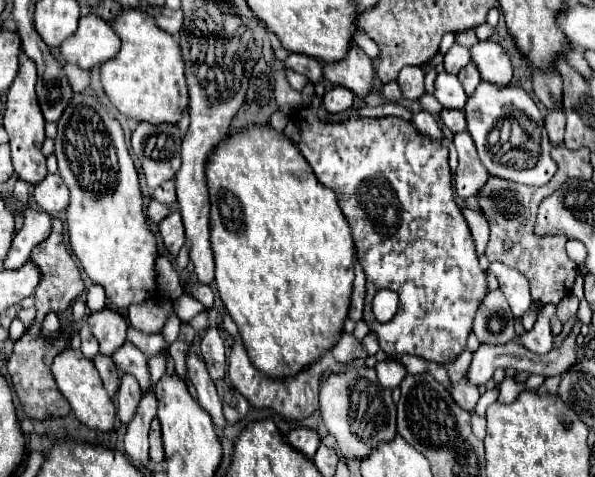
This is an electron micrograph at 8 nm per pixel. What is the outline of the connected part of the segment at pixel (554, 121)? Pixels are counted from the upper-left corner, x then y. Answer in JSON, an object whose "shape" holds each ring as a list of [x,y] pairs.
{"shape":[[[557,109],[557,111],[547,111],[545,129],[547,129],[549,141],[551,141],[553,145],[563,143],[563,133],[565,133],[565,111],[561,111],[561,109]]]}

